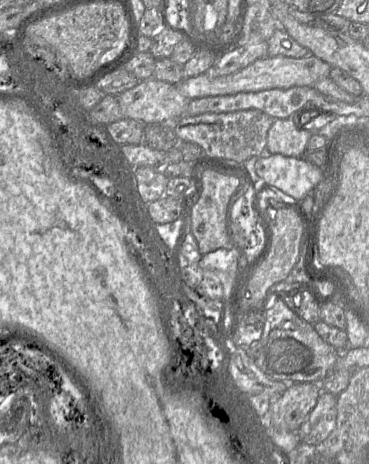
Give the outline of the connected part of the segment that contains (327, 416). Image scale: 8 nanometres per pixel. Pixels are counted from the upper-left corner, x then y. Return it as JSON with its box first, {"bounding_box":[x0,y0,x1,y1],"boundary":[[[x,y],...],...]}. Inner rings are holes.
{"bounding_box":[298,392,337,446],"boundary":[[[322,392],[315,407],[298,429],[302,443],[317,446],[334,430],[337,421],[337,397],[329,392]]]}

